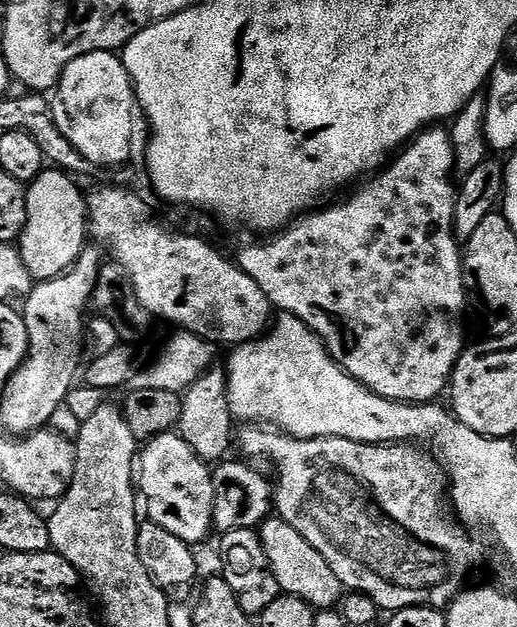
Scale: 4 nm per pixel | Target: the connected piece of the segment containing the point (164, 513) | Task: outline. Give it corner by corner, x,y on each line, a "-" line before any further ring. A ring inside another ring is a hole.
178,431
157,434
138,449
137,492
141,497
142,507
143,504
147,507
146,519
150,523
161,526
161,530
169,530
169,534
181,538
181,542
198,546
207,535
212,535
213,472
208,461
202,460

